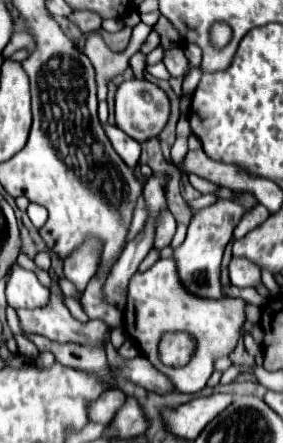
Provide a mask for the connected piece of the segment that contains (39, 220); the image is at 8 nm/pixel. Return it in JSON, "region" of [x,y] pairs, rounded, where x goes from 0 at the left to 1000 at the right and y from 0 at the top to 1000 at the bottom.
{"region":[[[106,458],[95,470],[95,485],[117,499],[124,512],[145,512],[166,499],[166,474],[127,458]]]}

